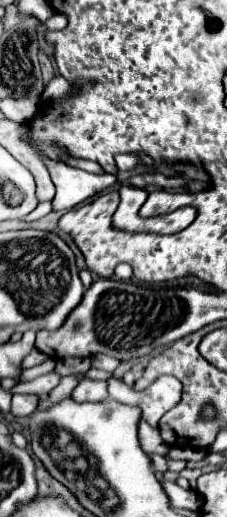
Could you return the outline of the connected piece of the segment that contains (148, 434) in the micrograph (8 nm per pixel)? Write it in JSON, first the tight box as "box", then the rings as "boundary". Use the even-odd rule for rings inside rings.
{"box":[139,419,171,455],"boundary":[[[141,419],[141,423],[139,423],[139,439],[141,439],[141,447],[143,447],[143,451],[145,453],[157,453],[157,455],[165,455],[169,449],[171,449],[171,445],[167,445],[163,439],[161,439],[161,435],[159,435],[159,429],[155,429],[155,427],[151,427],[147,421],[143,421]]]}

